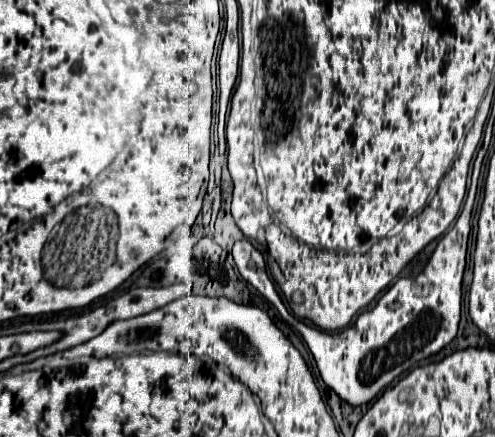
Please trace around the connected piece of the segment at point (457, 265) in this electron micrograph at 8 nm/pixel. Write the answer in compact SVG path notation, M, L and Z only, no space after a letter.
M472 184L466 204L454 222L454 228L442 236L426 268L416 278L400 278L386 290L386 294L376 302L372 310L362 312L350 328L344 328L340 332L324 332L294 318L280 302L274 282L266 272L264 256L246 238L234 244L232 256L242 278L250 282L264 298L268 298L280 310L280 316L302 334L316 360L324 384L350 406L362 406L372 402L372 398L376 398L380 390L388 388L416 362L440 352L456 338L462 312L462 278L466 268L468 236L472 230L470 216L474 208L474 196L476 188Z

